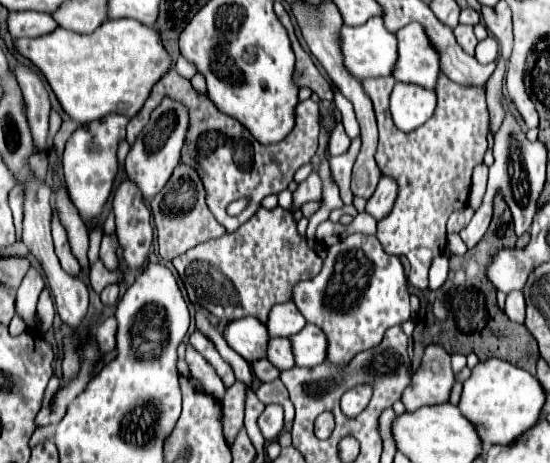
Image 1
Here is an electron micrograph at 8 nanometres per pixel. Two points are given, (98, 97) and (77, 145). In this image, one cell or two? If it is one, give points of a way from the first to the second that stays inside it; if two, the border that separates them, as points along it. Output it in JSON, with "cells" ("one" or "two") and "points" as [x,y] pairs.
{"cells":"two","points":[[80,124],[93,122],[113,113],[118,113],[128,118]]}

